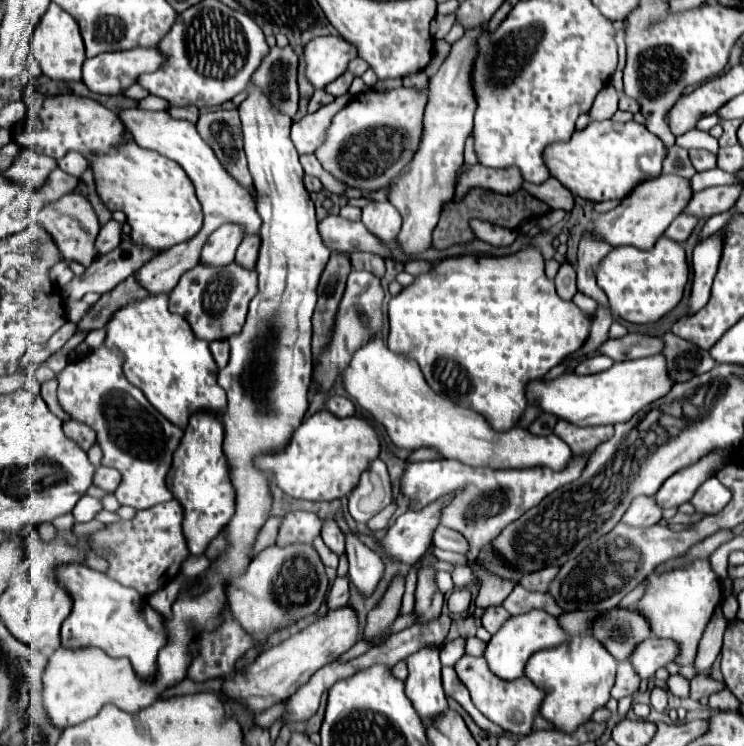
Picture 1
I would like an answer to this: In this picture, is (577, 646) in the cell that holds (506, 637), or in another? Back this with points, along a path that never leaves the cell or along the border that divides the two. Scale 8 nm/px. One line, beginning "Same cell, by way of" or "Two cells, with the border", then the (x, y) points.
Two cells, with the border (524, 675), (526, 663), (534, 653), (560, 647), (560, 645), (567, 643), (571, 636)

